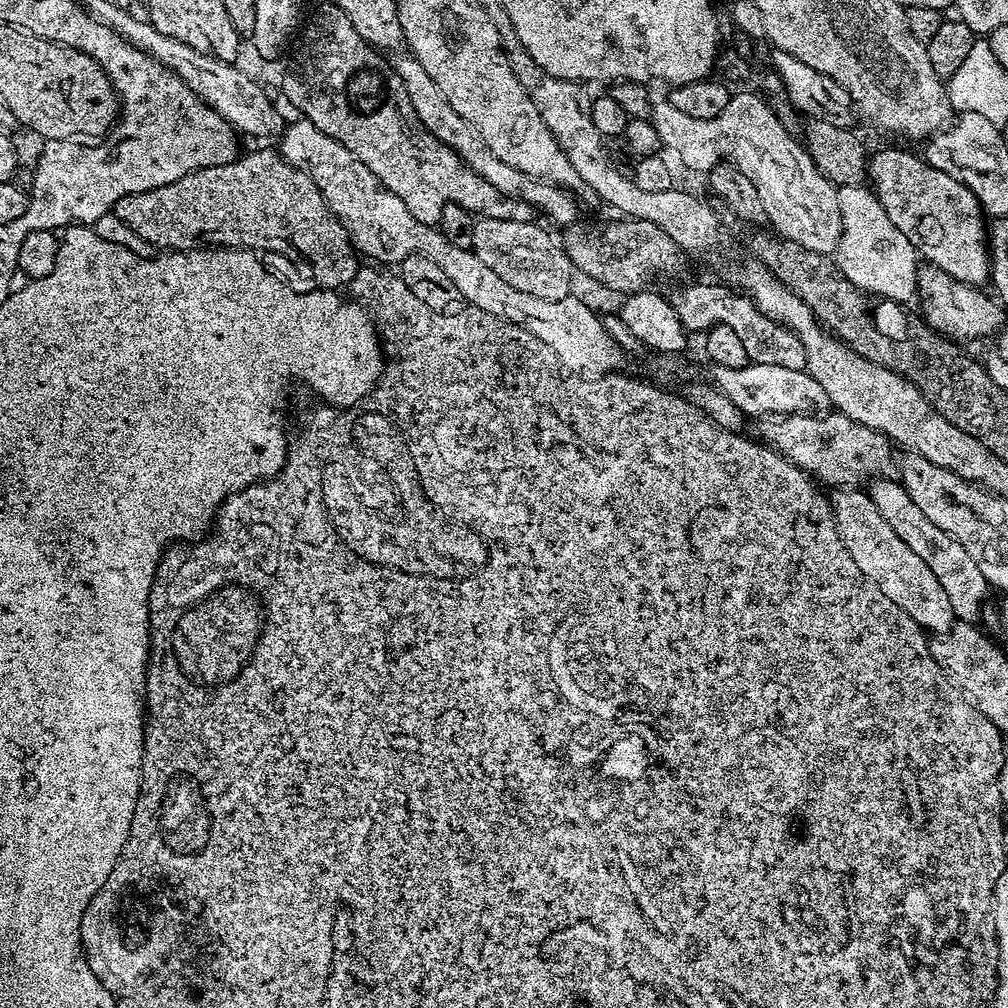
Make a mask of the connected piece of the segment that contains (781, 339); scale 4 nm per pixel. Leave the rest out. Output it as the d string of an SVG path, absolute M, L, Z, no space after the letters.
M688 284L680 288L670 296L674 310L681 320L682 326L689 333L707 333L709 328L718 326L730 326L738 338L742 338L742 346L746 346L746 354L753 364L765 364L766 366L783 366L790 370L806 369L806 346L786 326L766 318L762 310L749 296L741 294L735 287L727 288L724 284Z

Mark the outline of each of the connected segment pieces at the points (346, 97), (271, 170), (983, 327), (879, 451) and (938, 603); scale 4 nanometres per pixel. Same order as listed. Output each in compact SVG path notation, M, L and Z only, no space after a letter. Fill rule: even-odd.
M334 2L324 4L316 13L307 17L306 23L302 28L302 35L299 37L300 49L296 52L296 61L288 68L288 73L284 76L280 88L284 91L284 96L297 108L299 115L310 121L314 126L318 126L318 130L322 130L322 134L326 134L330 138L334 138L338 142L342 142L342 146L346 146L346 150L350 150L362 162L362 166L366 166L366 170L370 170L370 174L374 174L374 178L378 178L378 182L386 190L390 190L398 198L402 198L402 202L406 205L406 210L410 210L410 214L414 214L414 218L418 218L418 222L423 224L439 225L440 215L447 204L457 204L466 210L470 210L477 217L489 220L490 218L498 218L499 220L513 220L514 222L529 222L533 219L534 209L531 204L527 204L525 200L517 200L514 196L503 196L502 193L494 186L490 186L490 182L486 182L486 178L482 178L473 170L469 164L464 161L450 146L446 146L438 138L434 138L434 134L430 134L424 129L424 126L418 114L414 110L414 106L410 102L410 94L406 92L406 86L402 82L400 75L396 73L395 67L391 63L388 64L383 60L381 53L377 51L373 45L368 44L358 34L358 30L354 30L354 26L350 22L350 18L346 18L346 14Z
M275 147L260 148L249 156L241 155L229 164L188 172L186 178L170 182L170 186L158 186L142 194L123 196L116 203L114 212L141 242L153 244L156 250L188 252L201 246L219 246L247 248L265 254L293 248L312 263L312 276L320 283L317 285L321 289L347 289L356 277L358 253L350 243L344 224L330 210L315 182L301 168L288 163Z
M925 263L917 271L916 291L919 299L924 299L924 321L935 332L950 340L965 342L964 340L976 340L979 336L992 336L1004 324L1005 309L991 295L988 297L977 287L955 280L953 276L932 264Z
M829 410L823 414L801 414L799 416L781 416L764 428L763 439L780 455L802 469L809 477L815 478L821 485L860 486L873 478L885 475L888 467L893 467L893 441L870 426L862 426L841 412Z
M836 490L831 493L830 503L832 514L836 517L836 529L840 531L842 542L854 558L854 563L858 565L858 570L894 606L898 606L921 628L932 634L949 632L954 623L950 598L946 598L946 590L942 590L942 582L934 578L934 570L894 534L894 529L882 514L878 514L878 506L874 506L871 495L864 490ZM932 631L932 632L931 632Z

